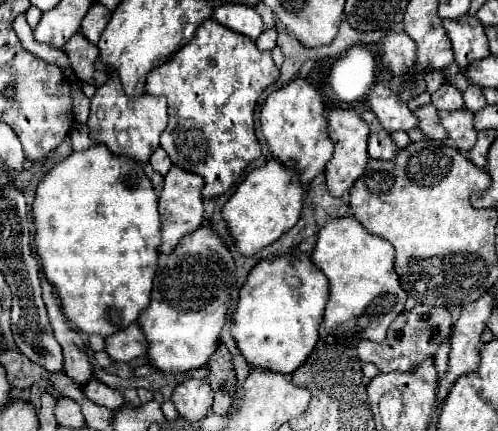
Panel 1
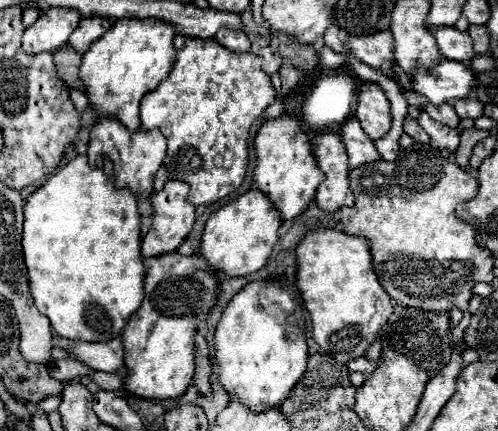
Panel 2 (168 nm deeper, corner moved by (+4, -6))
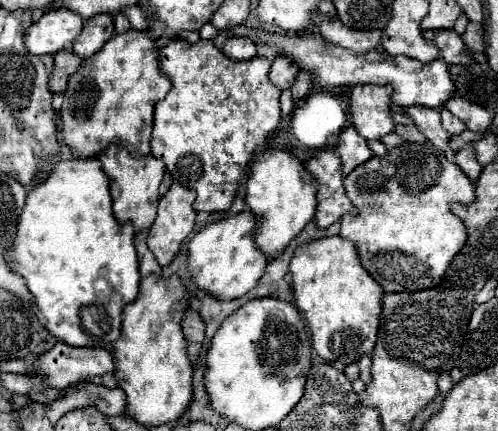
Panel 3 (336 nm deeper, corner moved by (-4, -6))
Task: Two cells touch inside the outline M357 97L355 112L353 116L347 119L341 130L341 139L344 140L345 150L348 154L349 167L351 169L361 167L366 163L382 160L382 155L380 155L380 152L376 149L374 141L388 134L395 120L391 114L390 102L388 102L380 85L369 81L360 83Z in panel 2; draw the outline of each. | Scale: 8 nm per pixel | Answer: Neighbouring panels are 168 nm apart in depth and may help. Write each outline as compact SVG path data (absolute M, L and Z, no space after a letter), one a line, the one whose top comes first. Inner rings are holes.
M363 82L359 86L357 106L353 116L360 121L370 139L376 141L388 134L394 122L390 102L380 85Z
M350 116L342 126L341 139L344 140L351 169L382 160L382 155L376 149L374 140L365 134L356 116Z

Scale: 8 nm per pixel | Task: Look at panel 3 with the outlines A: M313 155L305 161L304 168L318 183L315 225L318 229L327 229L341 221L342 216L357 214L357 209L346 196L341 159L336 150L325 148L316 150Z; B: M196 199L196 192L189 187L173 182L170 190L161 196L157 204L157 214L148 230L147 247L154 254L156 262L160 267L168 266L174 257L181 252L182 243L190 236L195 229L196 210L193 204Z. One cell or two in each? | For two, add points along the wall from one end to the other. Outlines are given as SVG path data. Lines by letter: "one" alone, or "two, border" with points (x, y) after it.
A: one
B: one

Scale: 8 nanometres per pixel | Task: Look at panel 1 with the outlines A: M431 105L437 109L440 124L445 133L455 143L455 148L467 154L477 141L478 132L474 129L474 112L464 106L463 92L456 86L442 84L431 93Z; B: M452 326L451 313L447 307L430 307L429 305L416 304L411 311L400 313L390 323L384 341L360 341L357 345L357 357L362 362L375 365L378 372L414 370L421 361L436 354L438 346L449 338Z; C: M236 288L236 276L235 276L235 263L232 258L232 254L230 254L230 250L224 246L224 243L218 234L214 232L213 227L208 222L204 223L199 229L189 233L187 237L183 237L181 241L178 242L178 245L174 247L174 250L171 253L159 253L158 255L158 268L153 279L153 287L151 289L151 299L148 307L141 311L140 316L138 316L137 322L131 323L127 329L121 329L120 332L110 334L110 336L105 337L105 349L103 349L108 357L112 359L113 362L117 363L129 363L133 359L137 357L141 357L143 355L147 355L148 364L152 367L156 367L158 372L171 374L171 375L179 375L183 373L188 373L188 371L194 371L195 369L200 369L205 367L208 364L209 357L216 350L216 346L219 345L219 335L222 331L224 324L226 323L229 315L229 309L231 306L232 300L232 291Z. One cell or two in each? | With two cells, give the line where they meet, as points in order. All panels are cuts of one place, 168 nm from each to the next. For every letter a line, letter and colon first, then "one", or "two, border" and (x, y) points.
A: two, border (464, 108), (448, 111), (443, 109), (437, 110)
B: one
C: two, border (137, 322), (137, 326), (141, 330), (146, 342), (146, 354)

